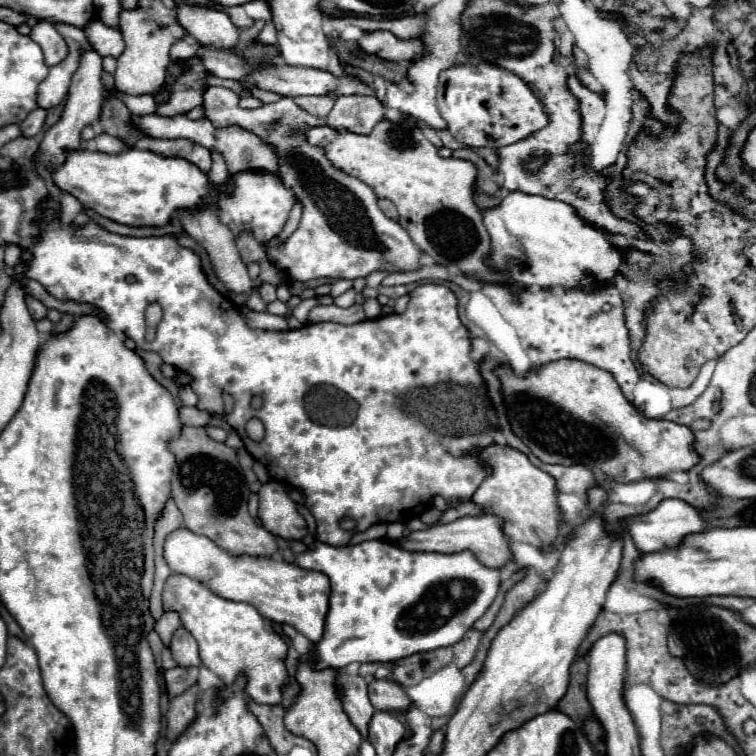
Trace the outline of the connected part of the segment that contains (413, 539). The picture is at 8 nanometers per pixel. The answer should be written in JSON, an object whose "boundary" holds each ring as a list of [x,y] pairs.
{"boundary":[[[485,513],[479,517],[461,517],[447,525],[433,525],[427,531],[409,533],[405,539],[397,541],[397,545],[407,551],[437,551],[437,553],[471,551],[483,565],[487,565],[491,569],[501,569],[513,561],[513,551],[509,547],[509,541],[507,541],[501,525],[505,525],[501,521],[501,517],[491,515],[491,513]]]}

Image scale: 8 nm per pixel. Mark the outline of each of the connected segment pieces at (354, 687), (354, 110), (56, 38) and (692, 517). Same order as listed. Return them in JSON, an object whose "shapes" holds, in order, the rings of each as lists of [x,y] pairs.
{"shapes":[[[[339,671],[337,685],[341,691],[345,713],[349,715],[351,723],[359,729],[363,739],[369,739],[369,721],[375,713],[375,707],[369,701],[365,679],[359,675],[347,675],[345,671]]],[[[347,95],[337,97],[331,113],[327,115],[327,123],[335,129],[349,129],[355,133],[369,133],[377,121],[385,117],[385,105],[373,95]]],[[[47,21],[43,23],[37,23],[33,29],[31,29],[31,39],[43,49],[43,55],[45,55],[45,63],[51,67],[51,65],[57,65],[61,63],[67,53],[69,53],[69,47],[65,45],[65,39],[55,31],[55,27]]],[[[665,499],[653,511],[649,511],[647,515],[635,517],[629,523],[629,533],[635,541],[635,545],[643,553],[657,553],[661,549],[679,549],[681,541],[685,541],[685,537],[689,537],[693,533],[703,533],[705,529],[707,527],[705,527],[703,513],[697,507],[693,507],[681,499]]]]}

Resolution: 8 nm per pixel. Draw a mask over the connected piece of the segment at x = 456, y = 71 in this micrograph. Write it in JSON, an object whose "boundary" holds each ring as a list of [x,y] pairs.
{"boundary":[[[467,63],[459,67],[451,67],[439,75],[437,85],[437,107],[441,117],[447,121],[447,131],[465,147],[505,147],[511,143],[517,143],[521,139],[531,137],[539,129],[543,129],[549,123],[549,117],[541,105],[541,99],[533,93],[533,89],[521,81],[515,73],[509,73],[507,69],[501,69],[497,65],[487,63]]]}

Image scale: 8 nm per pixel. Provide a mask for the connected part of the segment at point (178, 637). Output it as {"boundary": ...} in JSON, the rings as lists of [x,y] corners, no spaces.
{"boundary":[[[179,627],[179,629],[173,633],[173,641],[171,641],[169,649],[171,649],[171,653],[173,653],[173,659],[175,659],[179,665],[183,665],[183,667],[201,665],[197,641],[193,639],[193,635],[191,635],[185,627]]]}

